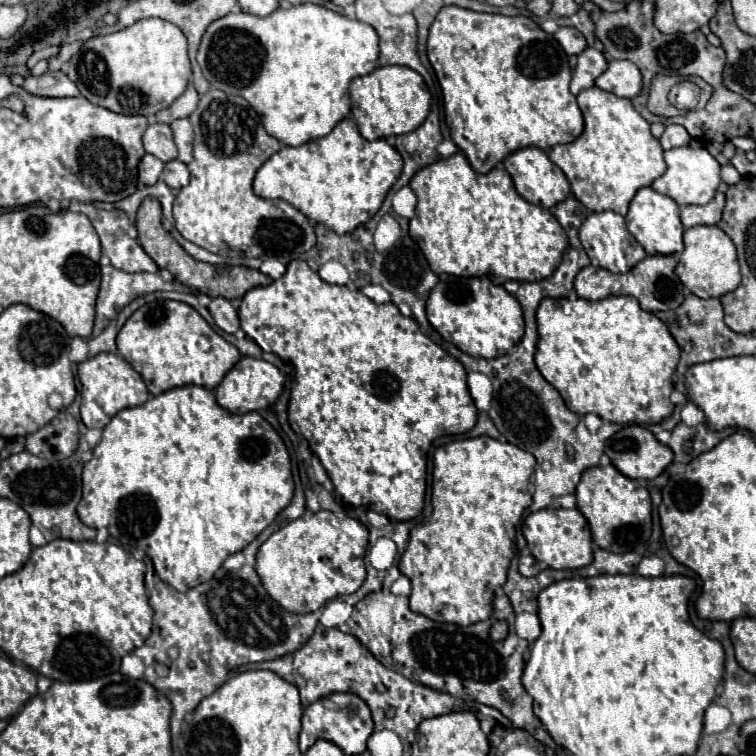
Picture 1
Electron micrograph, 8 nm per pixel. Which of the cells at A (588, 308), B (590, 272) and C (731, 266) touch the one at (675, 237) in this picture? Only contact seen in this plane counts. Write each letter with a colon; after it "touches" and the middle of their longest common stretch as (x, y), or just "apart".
A: apart
B: touches (663, 254)
C: touches (683, 242)

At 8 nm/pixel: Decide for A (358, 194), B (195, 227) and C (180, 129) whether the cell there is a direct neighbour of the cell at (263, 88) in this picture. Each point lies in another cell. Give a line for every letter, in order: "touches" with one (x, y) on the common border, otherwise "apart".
A: touches (320, 137)
B: touches (253, 109)
C: apart

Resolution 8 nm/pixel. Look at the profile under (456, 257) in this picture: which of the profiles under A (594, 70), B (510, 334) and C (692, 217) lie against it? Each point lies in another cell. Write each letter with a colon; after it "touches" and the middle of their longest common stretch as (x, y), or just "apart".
A: apart
B: touches (473, 276)
C: apart

